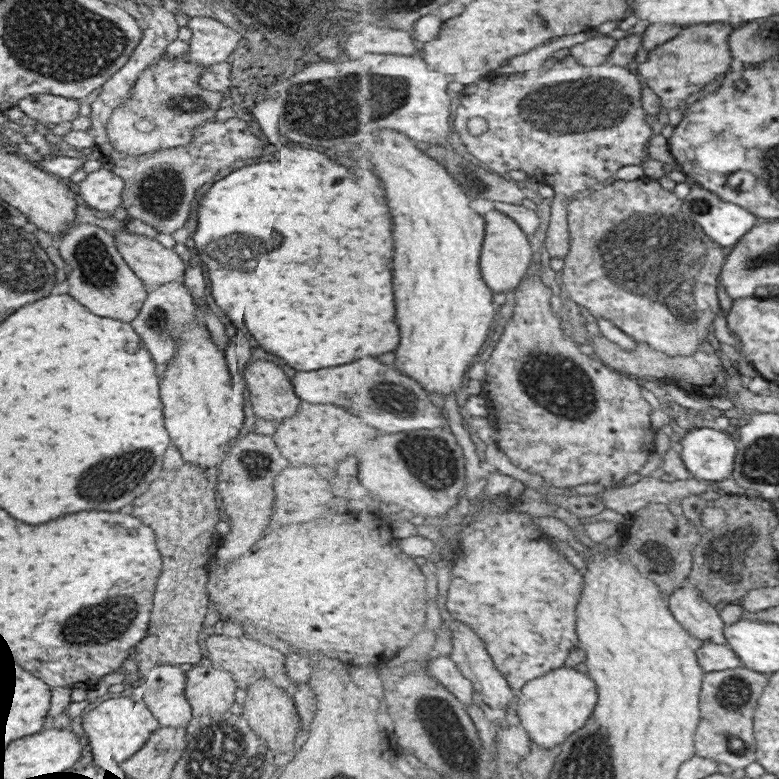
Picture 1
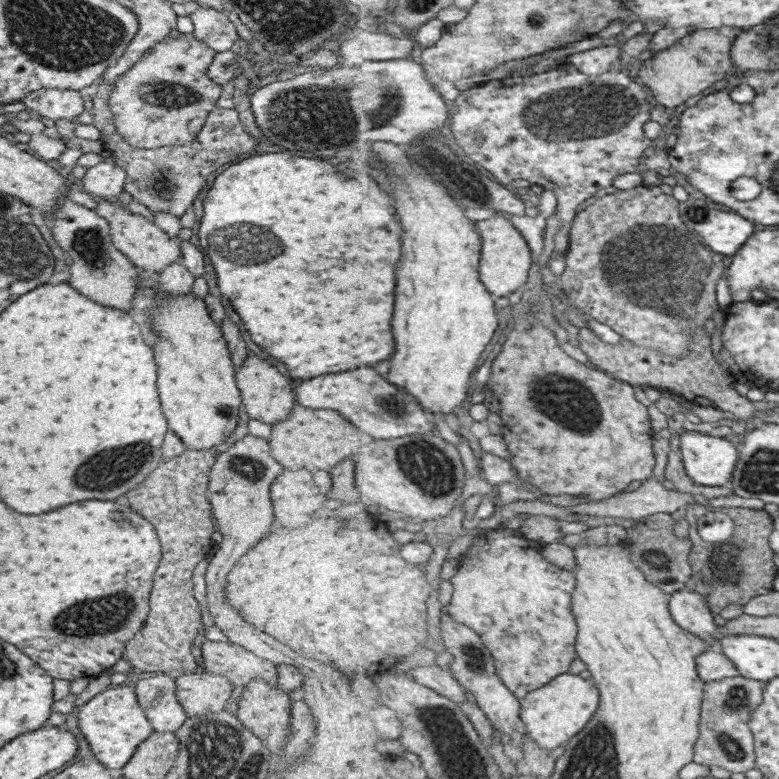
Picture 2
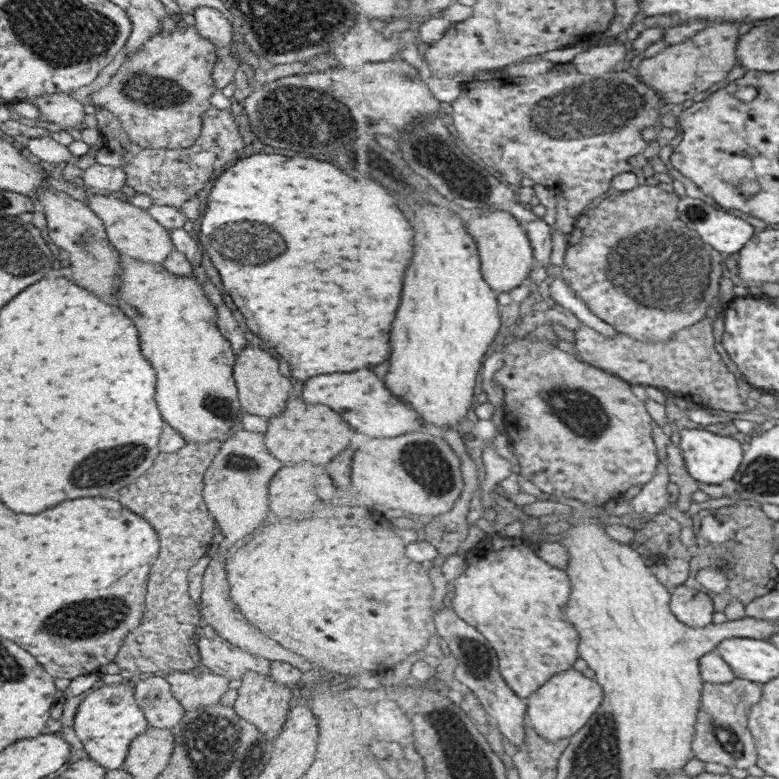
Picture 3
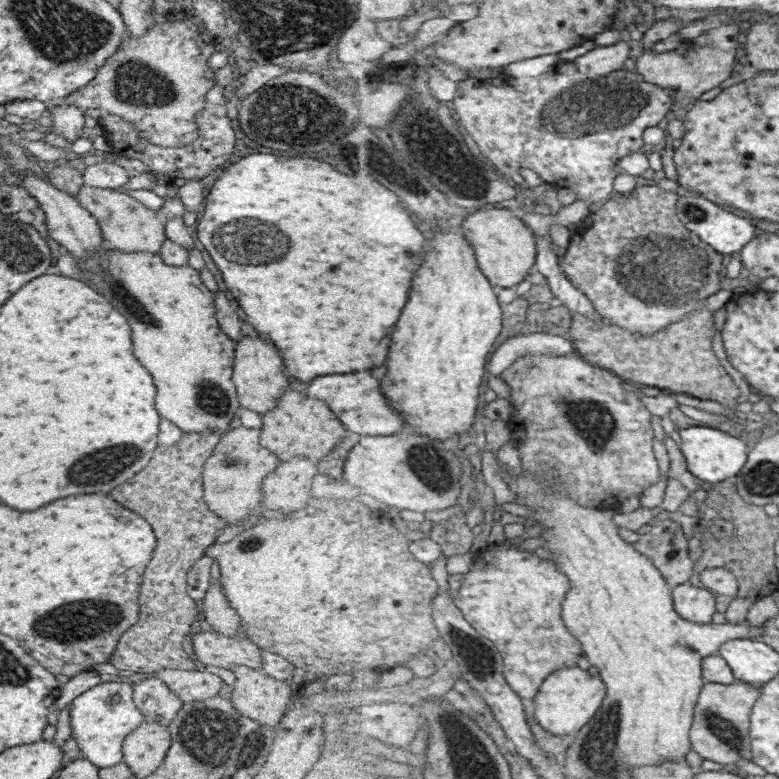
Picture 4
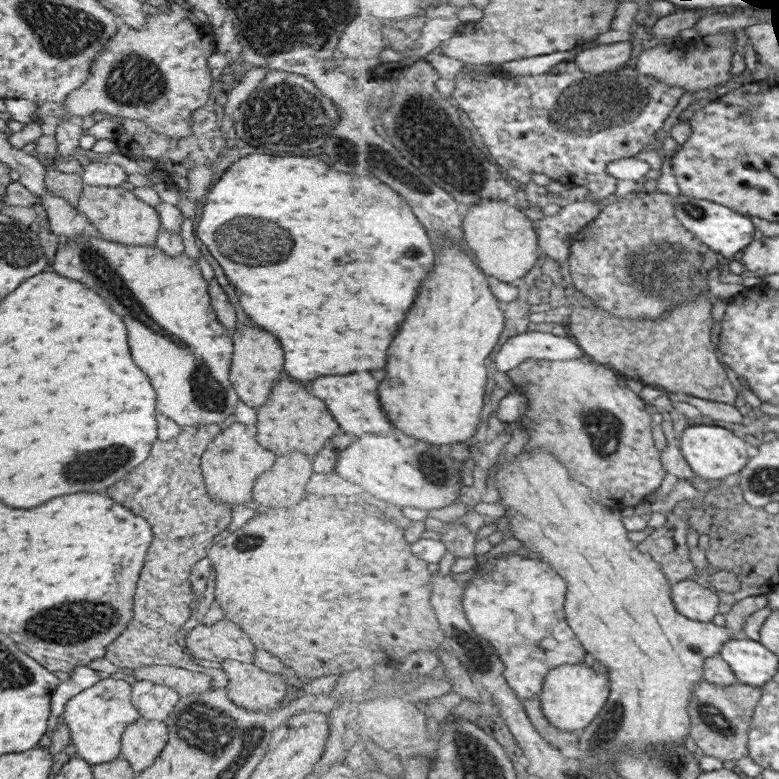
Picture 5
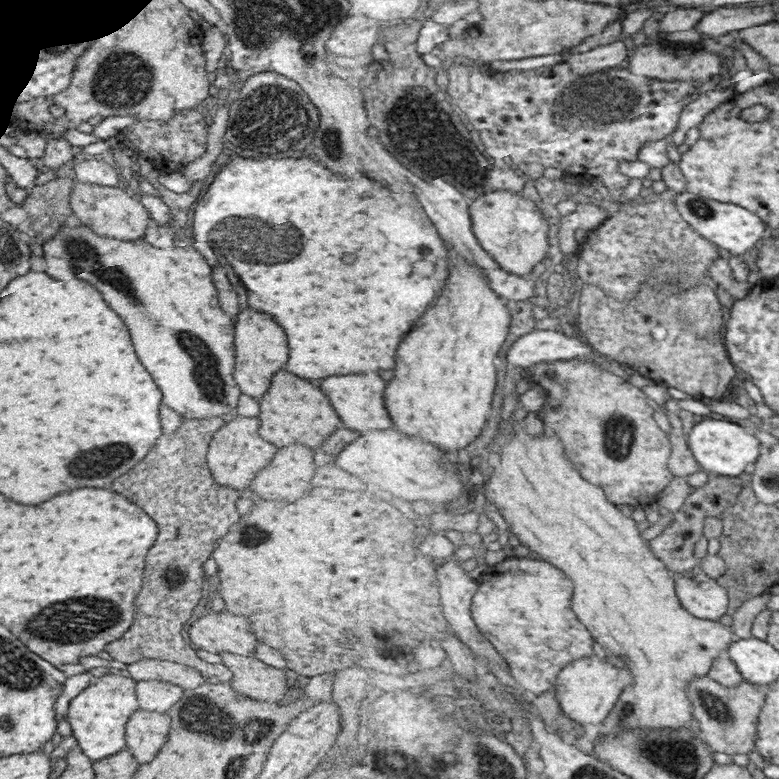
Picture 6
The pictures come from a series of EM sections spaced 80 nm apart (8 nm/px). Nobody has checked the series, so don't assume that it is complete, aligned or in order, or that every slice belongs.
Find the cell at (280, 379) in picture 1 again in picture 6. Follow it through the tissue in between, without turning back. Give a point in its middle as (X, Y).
(260, 349)

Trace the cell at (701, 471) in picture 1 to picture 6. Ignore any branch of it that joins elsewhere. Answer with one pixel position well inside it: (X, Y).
(722, 448)

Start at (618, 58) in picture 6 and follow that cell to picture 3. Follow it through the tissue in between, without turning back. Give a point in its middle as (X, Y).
(601, 60)

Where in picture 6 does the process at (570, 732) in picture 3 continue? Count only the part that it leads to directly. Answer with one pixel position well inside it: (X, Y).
(588, 689)

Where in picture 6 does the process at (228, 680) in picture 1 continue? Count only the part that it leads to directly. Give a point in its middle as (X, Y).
(183, 677)

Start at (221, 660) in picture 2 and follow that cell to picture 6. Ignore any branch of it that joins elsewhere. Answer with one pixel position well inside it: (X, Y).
(213, 632)

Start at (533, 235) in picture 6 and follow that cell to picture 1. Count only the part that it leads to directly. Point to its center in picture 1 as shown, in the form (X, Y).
(506, 260)

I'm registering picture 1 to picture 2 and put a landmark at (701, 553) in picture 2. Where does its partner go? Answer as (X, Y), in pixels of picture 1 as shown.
(703, 545)

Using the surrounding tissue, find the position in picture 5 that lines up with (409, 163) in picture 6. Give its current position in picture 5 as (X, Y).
(416, 161)

